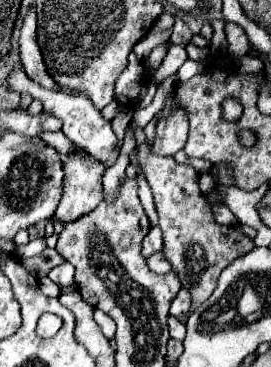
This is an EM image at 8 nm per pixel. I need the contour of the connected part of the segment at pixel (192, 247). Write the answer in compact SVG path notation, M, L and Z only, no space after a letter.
M142 128L134 130L134 138L138 162L154 194L154 204L160 218L158 226L162 228L164 236L162 252L166 260L172 264L174 272L178 274L182 288L190 292L192 304L200 306L214 292L220 272L236 258L248 254L254 248L254 242L248 240L248 236L244 236L234 226L222 226L214 222L212 210L198 188L198 172L192 166L182 166L174 158L152 154Z

